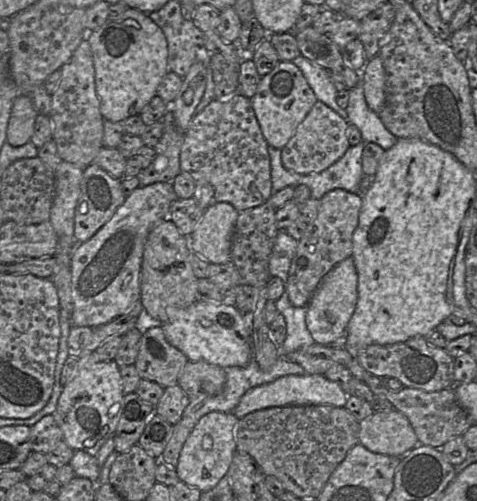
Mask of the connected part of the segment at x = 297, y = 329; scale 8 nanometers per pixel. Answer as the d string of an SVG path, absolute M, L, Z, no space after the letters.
M284 291L282 296L276 300L276 309L286 322L286 339L279 349L279 357L315 343L306 326L307 306L293 306L287 292Z

